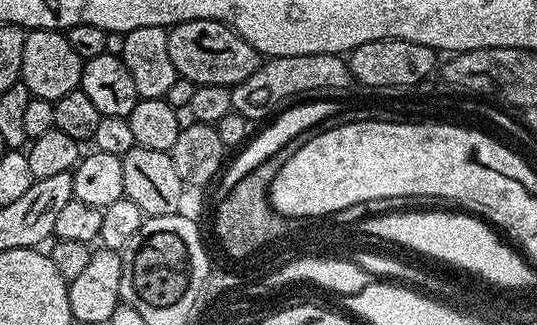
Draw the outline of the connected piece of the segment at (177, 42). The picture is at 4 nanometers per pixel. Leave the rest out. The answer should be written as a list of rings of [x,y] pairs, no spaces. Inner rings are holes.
[[[211,19],[184,21],[168,30],[167,52],[175,63],[178,77],[186,77],[194,85],[224,85],[243,83],[257,70],[259,54],[229,25]]]

